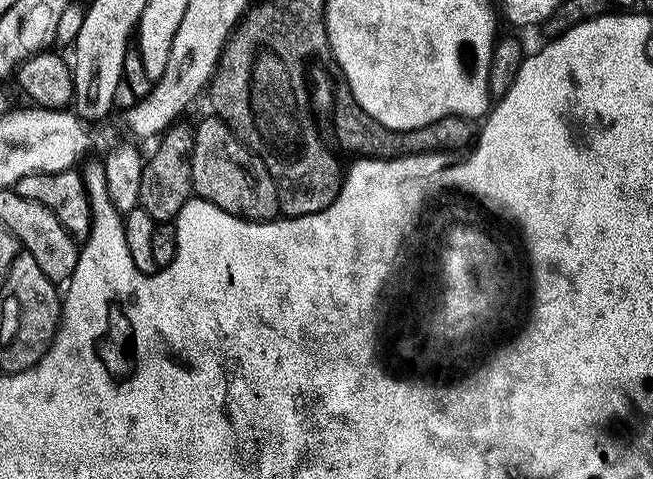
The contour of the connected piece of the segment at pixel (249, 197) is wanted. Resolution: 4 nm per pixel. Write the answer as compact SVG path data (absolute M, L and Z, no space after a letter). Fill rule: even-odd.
M215 114L209 117L209 120L202 121L194 128L196 145L192 151L192 187L195 195L240 220L249 220L252 224L273 223L282 212L281 192L276 189L276 179L270 174L267 163L232 133L232 127L225 120Z

